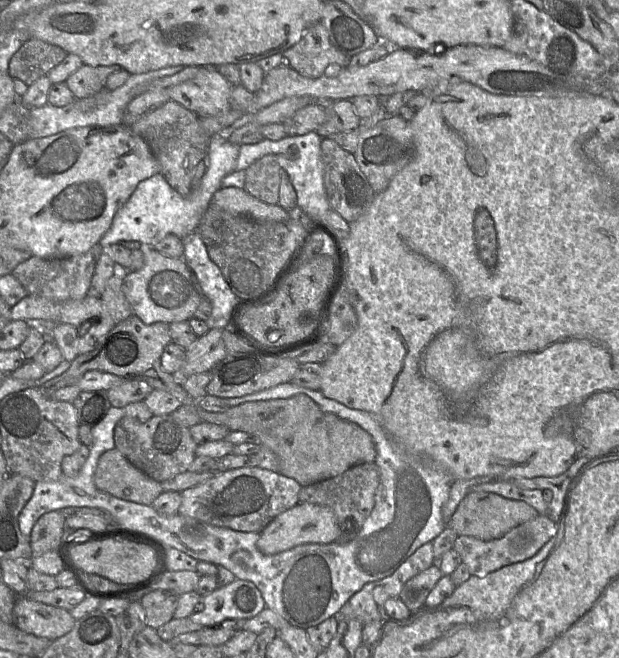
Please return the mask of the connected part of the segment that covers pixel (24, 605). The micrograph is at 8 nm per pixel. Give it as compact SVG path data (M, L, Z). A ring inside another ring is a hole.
M18 595L12 610L13 623L22 631L53 641L70 632L76 622L68 610Z

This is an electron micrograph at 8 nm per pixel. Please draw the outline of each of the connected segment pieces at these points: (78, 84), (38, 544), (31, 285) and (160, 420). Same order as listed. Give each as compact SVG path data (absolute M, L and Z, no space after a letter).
M83 64L67 78L65 83L76 100L84 99L101 92L105 88L107 77L120 70L122 68L119 65L89 66Z
M61 511L43 514L34 524L30 535L30 546L33 556L54 550L66 536L65 519Z
M96 244L86 253L67 258L45 259L31 255L15 267L12 275L30 295L45 297L54 302L82 299L88 294L95 267L102 252L102 246Z
M125 415L114 429L114 443L132 465L159 483L188 471L198 446L190 428L174 420L172 415L154 415L144 423Z

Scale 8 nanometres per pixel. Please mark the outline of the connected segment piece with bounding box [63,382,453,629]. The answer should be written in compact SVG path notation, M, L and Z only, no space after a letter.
M292 382L255 392L242 397L228 398L229 407L245 402L285 399L305 394L319 408L343 420L359 425L368 432L375 444L375 464L379 468L379 485L375 492L375 505L359 534L349 542L329 544L302 544L290 550L265 555L257 547L260 533L241 532L209 525L179 513L171 516L159 514L152 505L137 504L116 498L99 490L93 475L82 479L64 479L73 492L71 505L83 503L90 508L108 511L114 523L109 529L133 532L158 542L164 548L172 547L198 561L223 566L237 579L255 584L266 607L275 611L294 627L307 629L330 617L335 617L349 599L364 585L392 575L420 546L434 540L446 527L442 509L449 498L450 474L441 466L400 450L386 433L380 422L370 413L349 408L323 395Z

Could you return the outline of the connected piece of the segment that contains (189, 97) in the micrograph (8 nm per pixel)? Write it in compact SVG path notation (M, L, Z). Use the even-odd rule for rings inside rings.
M200 67L195 77L169 89L169 98L198 117L215 116L229 108L233 85L217 71L217 67Z

